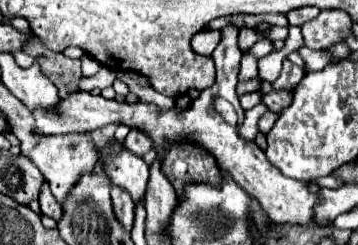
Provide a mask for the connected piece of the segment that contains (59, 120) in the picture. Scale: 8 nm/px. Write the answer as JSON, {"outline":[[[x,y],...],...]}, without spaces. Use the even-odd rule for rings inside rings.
{"outline":[[[230,23],[230,25],[226,25],[226,27],[222,27],[222,29],[220,29],[220,35],[222,35],[222,39],[220,39],[220,43],[218,43],[218,47],[216,47],[216,49],[214,49],[214,53],[212,53],[212,59],[214,59],[214,63],[216,63],[216,83],[214,83],[214,85],[212,85],[210,89],[204,89],[204,91],[200,91],[200,97],[198,97],[198,99],[192,99],[192,103],[190,103],[190,105],[188,105],[186,109],[178,109],[178,107],[172,107],[172,109],[168,109],[168,111],[158,111],[158,107],[156,107],[154,103],[140,103],[140,101],[136,101],[136,103],[126,103],[126,101],[116,101],[116,99],[114,99],[114,101],[108,101],[108,99],[104,99],[102,95],[92,95],[92,93],[86,93],[86,91],[80,91],[80,93],[74,93],[74,95],[70,95],[70,97],[66,97],[66,99],[64,99],[64,107],[60,107],[60,115],[44,115],[44,111],[34,111],[34,119],[36,119],[36,127],[34,127],[34,129],[36,129],[38,133],[48,133],[48,135],[58,135],[58,133],[72,133],[72,131],[92,131],[92,129],[98,129],[98,127],[104,127],[104,125],[110,125],[110,123],[124,123],[124,125],[128,125],[130,129],[140,129],[140,131],[144,131],[144,133],[146,133],[146,135],[148,135],[148,137],[152,139],[152,143],[154,143],[154,149],[156,149],[156,151],[164,151],[164,147],[172,147],[172,145],[178,145],[178,143],[184,143],[184,141],[188,141],[188,143],[198,143],[200,147],[204,147],[204,149],[206,149],[208,153],[212,153],[212,155],[216,157],[216,161],[218,161],[218,167],[220,167],[220,169],[222,169],[222,171],[224,171],[226,175],[230,175],[230,177],[232,177],[232,179],[234,179],[234,181],[236,181],[236,183],[238,183],[238,185],[240,185],[240,187],[242,187],[242,189],[244,189],[244,191],[246,191],[246,193],[248,193],[250,197],[254,197],[254,199],[256,199],[256,201],[260,203],[260,207],[262,207],[262,211],[264,211],[264,213],[266,213],[266,215],[268,215],[268,217],[270,217],[270,219],[272,219],[274,223],[290,223],[290,225],[304,225],[304,223],[308,223],[308,221],[310,221],[310,217],[312,217],[312,207],[314,207],[314,203],[316,203],[316,199],[318,199],[318,197],[316,197],[314,193],[310,193],[310,191],[308,191],[308,187],[306,187],[306,183],[300,183],[298,179],[288,179],[288,177],[284,177],[284,175],[280,175],[280,171],[276,171],[276,167],[272,167],[272,163],[268,163],[268,159],[266,159],[266,155],[264,155],[264,151],[262,151],[262,149],[260,149],[260,147],[258,147],[258,145],[256,145],[254,141],[244,141],[244,139],[242,139],[242,137],[238,135],[238,129],[236,129],[236,127],[240,127],[240,125],[242,125],[242,121],[244,121],[244,109],[240,107],[240,101],[238,101],[238,95],[236,95],[236,83],[238,83],[238,69],[240,69],[240,59],[242,59],[242,51],[240,51],[240,47],[238,47],[238,27]],[[216,99],[226,99],[226,101],[230,101],[230,103],[232,103],[232,105],[236,107],[236,113],[238,113],[238,125],[236,125],[236,127],[234,127],[234,125],[228,125],[228,123],[226,123],[226,121],[222,119],[222,115],[220,115],[220,113],[216,111],[216,105],[214,105],[214,103],[216,103]]]}

